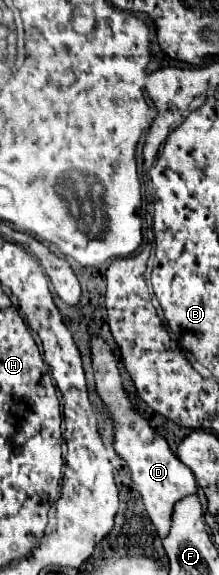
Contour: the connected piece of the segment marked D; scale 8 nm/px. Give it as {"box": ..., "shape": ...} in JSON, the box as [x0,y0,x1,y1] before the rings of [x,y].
{"box":[90,337,198,539],"shape":[[[92,337],[90,345],[92,345],[92,367],[94,367],[94,377],[96,377],[96,391],[100,399],[106,403],[114,419],[114,449],[128,463],[132,481],[142,495],[146,513],[152,519],[160,539],[164,539],[170,531],[174,505],[188,495],[196,495],[196,489],[198,489],[196,479],[192,471],[170,451],[166,439],[160,437],[154,429],[150,429],[150,425],[132,409],[132,403],[128,401],[128,395],[122,389],[120,371],[118,371],[118,365],[114,361],[110,347],[98,337]]]}

